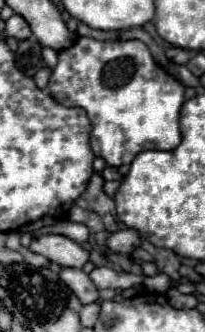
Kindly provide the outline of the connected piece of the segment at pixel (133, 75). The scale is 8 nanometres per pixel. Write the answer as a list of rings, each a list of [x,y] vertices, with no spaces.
[[[79,38],[71,48],[59,52],[59,64],[49,78],[49,92],[63,106],[83,106],[91,116],[91,148],[109,166],[129,166],[133,156],[141,150],[173,150],[181,142],[179,110],[183,104],[183,86],[173,80],[163,68],[157,68],[149,48],[141,40],[111,40],[99,42],[93,38]]]

